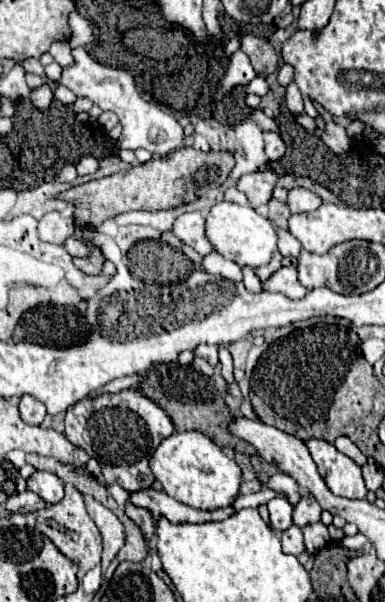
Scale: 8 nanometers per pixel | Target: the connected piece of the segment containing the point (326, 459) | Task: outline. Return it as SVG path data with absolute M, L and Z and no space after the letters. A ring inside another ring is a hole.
M309 439L307 447L317 463L319 475L327 483L329 491L347 499L365 499L367 489L359 465L339 453L331 443L321 439Z

